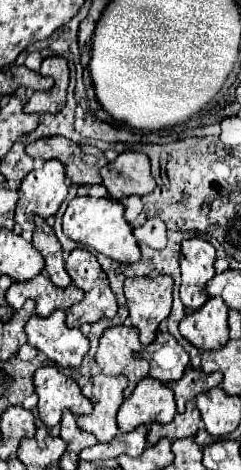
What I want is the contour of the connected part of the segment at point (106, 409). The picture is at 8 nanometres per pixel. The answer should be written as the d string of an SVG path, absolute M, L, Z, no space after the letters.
M92 376L84 386L82 392L92 398L94 410L92 414L80 416L78 426L86 432L92 432L98 442L110 442L118 434L116 414L124 400L122 392L126 388L124 376Z

